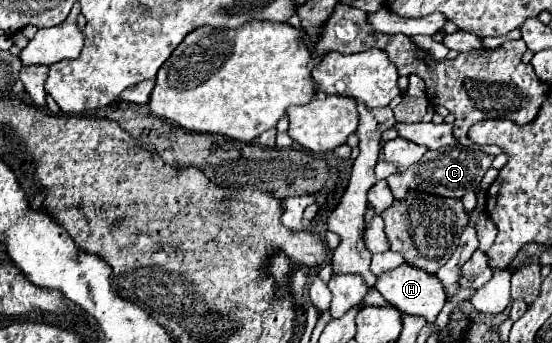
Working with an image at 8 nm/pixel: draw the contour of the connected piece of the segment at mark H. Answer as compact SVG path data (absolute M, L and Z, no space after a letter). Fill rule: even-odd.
M402 264L402 266L398 266L398 268L394 268L394 270L378 276L378 280L376 280L376 290L378 290L392 306L396 306L400 312L422 316L430 326L434 326L436 316L440 314L442 306L446 304L444 286L440 284L438 276L428 274L426 270L416 268L416 266L410 266L410 264Z

